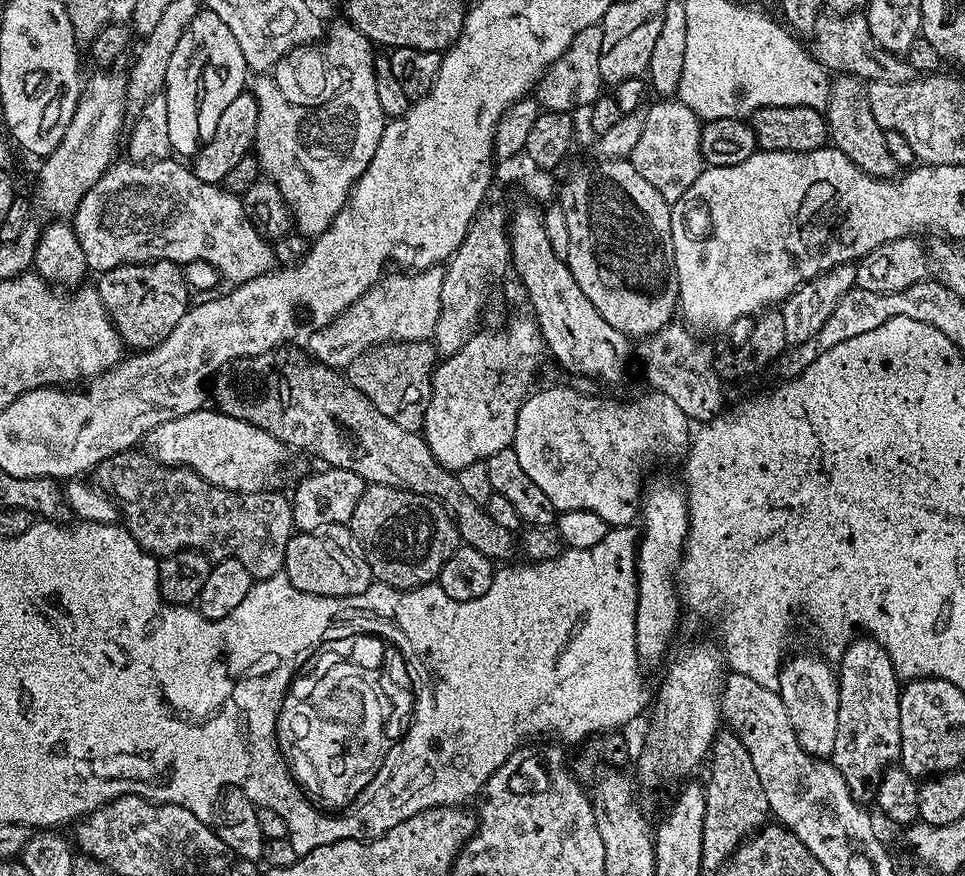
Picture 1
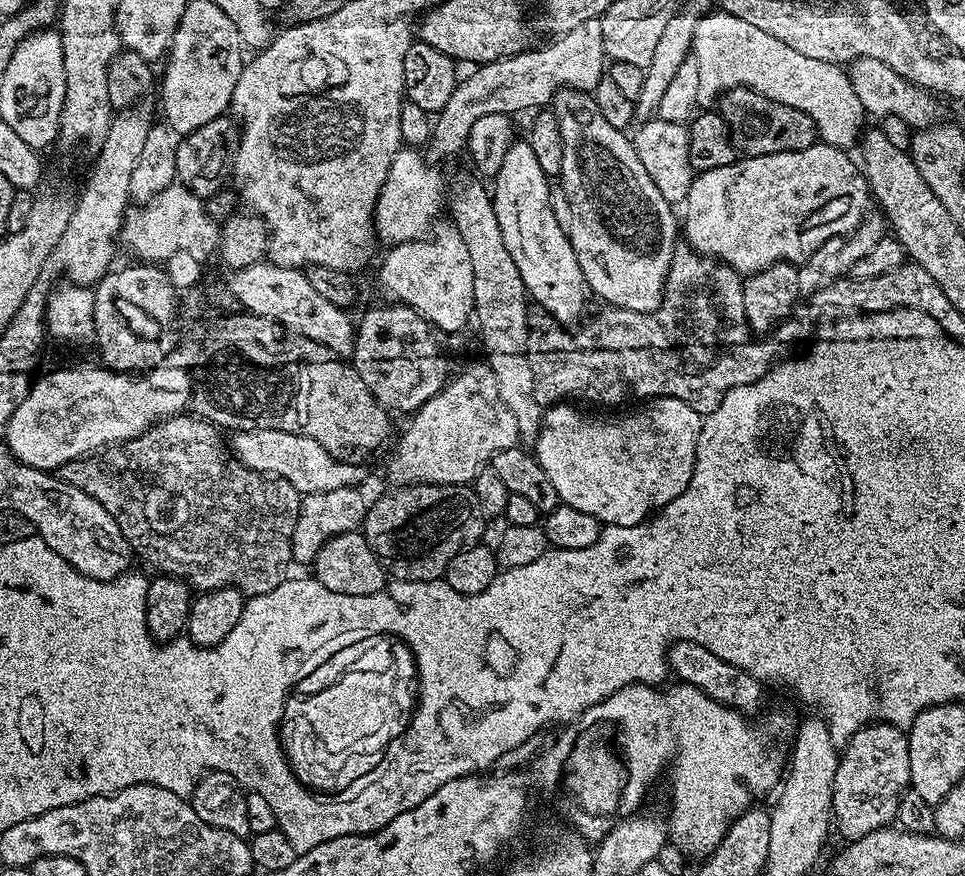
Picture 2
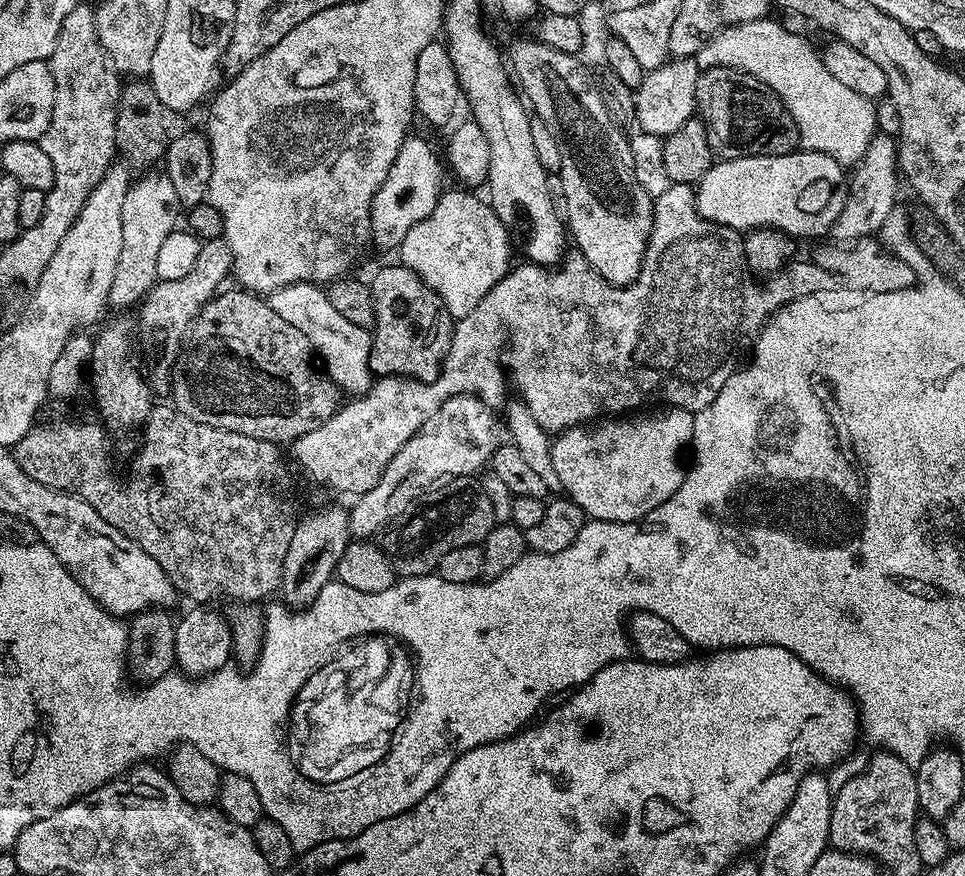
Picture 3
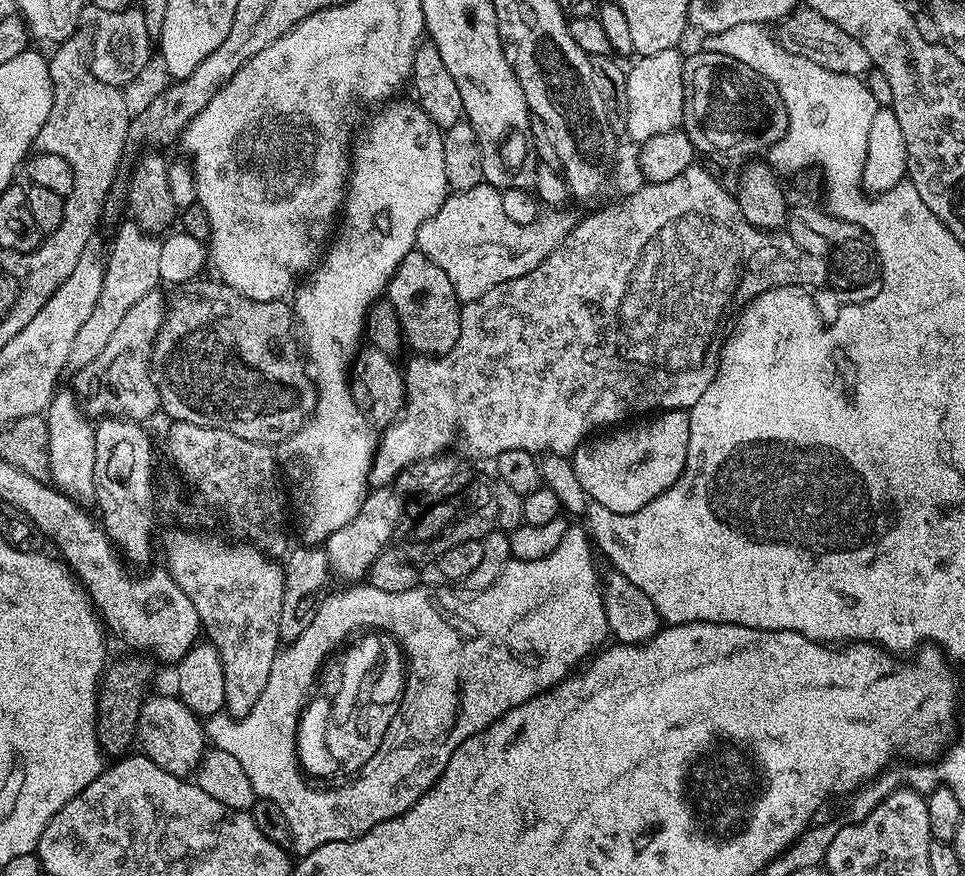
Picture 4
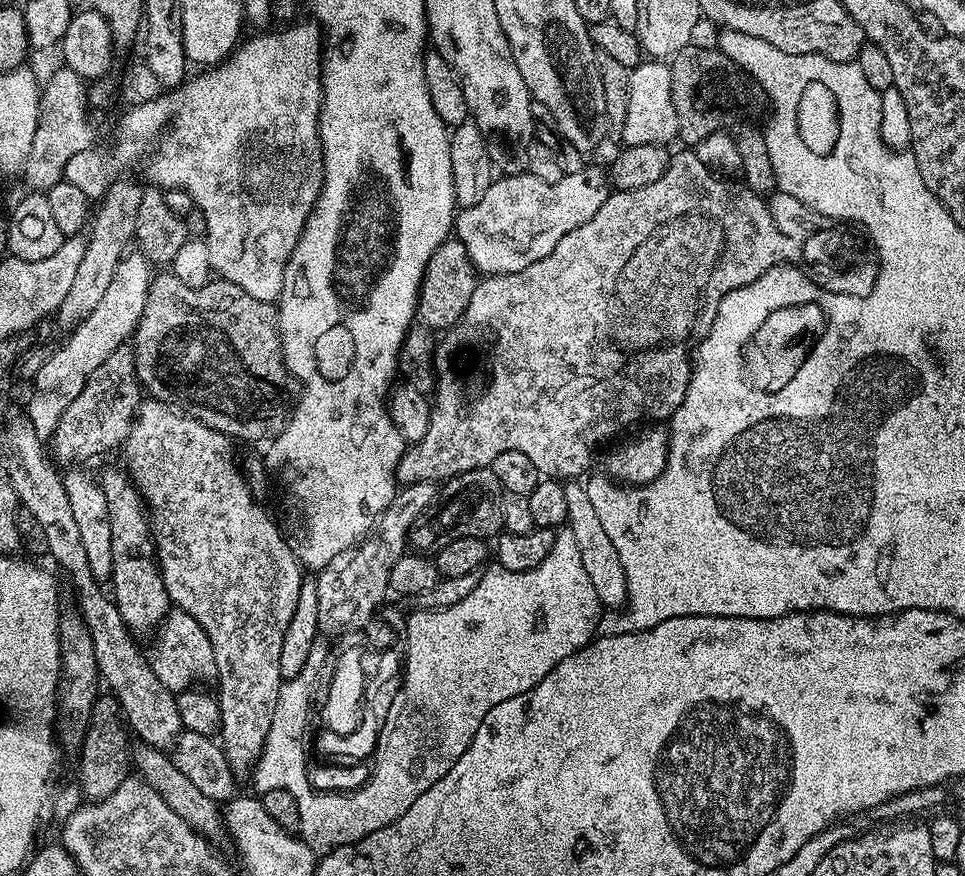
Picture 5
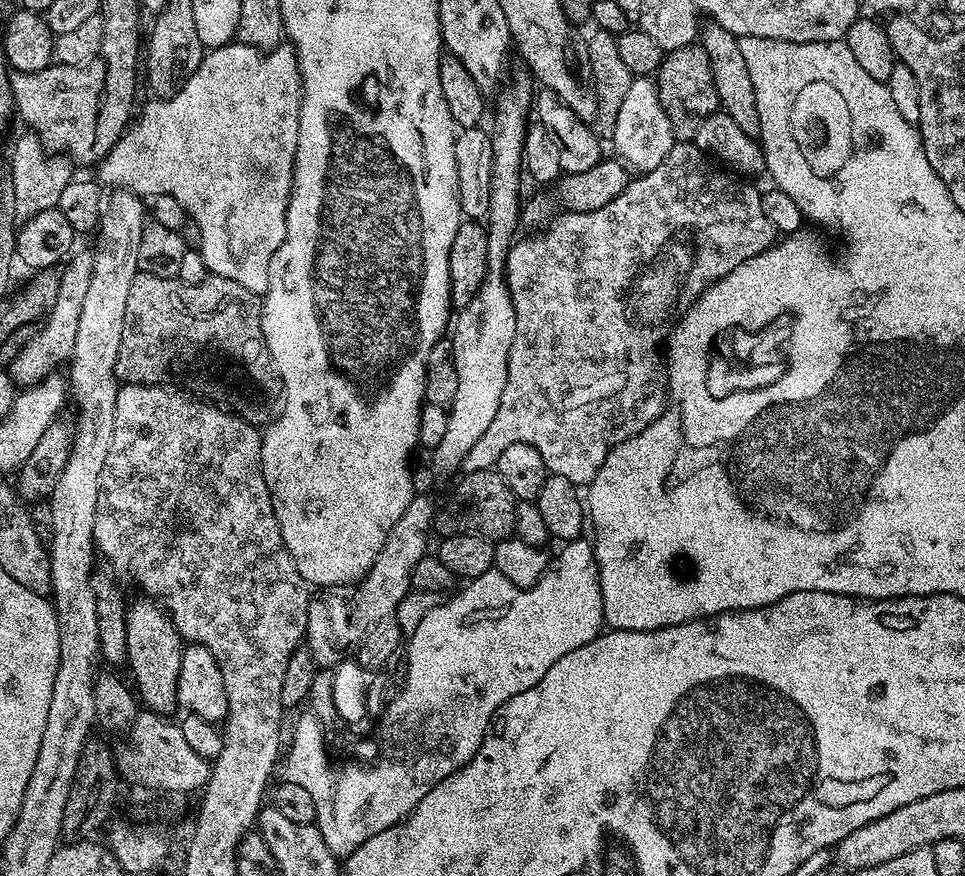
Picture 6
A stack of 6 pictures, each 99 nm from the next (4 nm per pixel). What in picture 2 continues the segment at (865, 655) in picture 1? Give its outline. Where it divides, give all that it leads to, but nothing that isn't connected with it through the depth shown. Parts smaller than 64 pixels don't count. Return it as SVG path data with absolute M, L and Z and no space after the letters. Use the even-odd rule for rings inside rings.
M877 722L866 724L857 730L850 742L839 753L840 765L834 774L834 790L832 791L832 815L834 824L849 841L860 840L866 834L887 828L896 819L900 797L910 788L910 754L908 738L903 728L892 724Z

